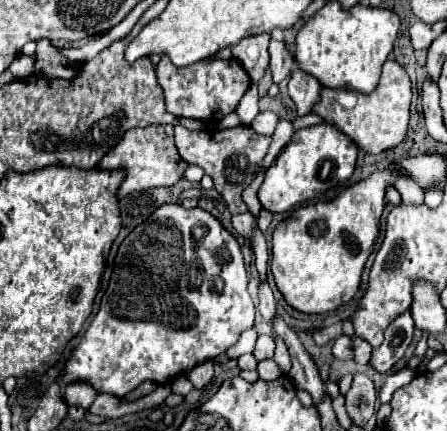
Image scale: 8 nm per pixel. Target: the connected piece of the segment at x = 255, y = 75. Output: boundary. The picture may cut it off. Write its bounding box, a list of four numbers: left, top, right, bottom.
[231,33,270,83]

